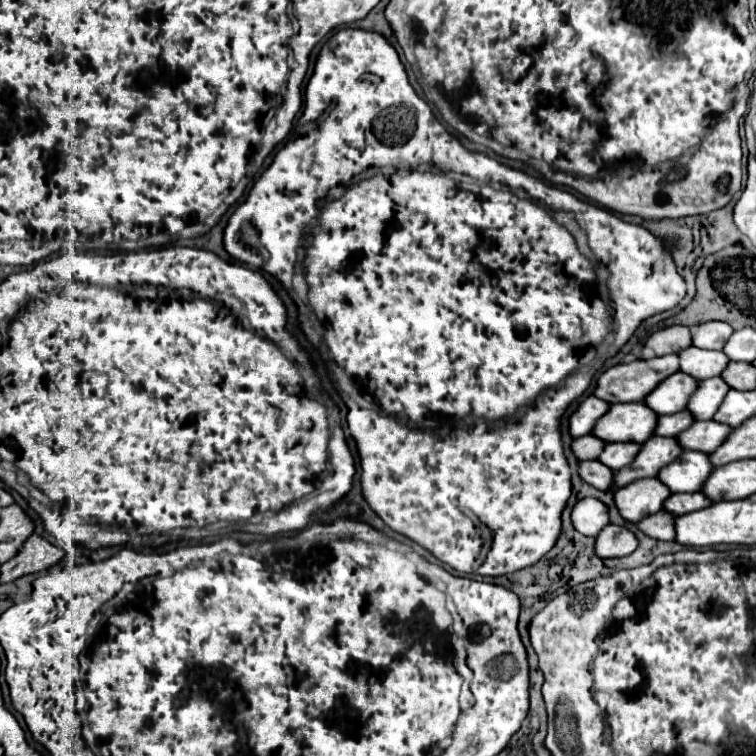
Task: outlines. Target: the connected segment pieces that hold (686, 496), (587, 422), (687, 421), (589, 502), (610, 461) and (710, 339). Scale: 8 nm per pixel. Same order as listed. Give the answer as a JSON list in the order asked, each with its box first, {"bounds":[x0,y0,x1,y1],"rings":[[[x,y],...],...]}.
[{"bounds":[664,491,712,515],"rings":[[[696,491],[696,493],[674,493],[674,495],[670,495],[670,499],[666,499],[664,509],[674,513],[674,515],[684,515],[684,513],[692,513],[692,511],[704,509],[710,503],[712,501],[702,491]]]},{"bounds":[570,397,610,437],"rings":[[[588,397],[580,403],[580,407],[576,409],[576,413],[570,417],[570,433],[572,437],[582,437],[588,435],[596,421],[610,409],[610,403],[606,403],[604,399],[598,397]]]},{"bounds":[658,411,694,437],"rings":[[[680,411],[674,415],[662,415],[658,419],[658,433],[662,437],[676,437],[684,429],[688,429],[694,423],[694,417],[690,411]]]},{"bounds":[572,499,610,537],"rings":[[[580,499],[572,511],[572,523],[582,535],[596,537],[610,523],[608,507],[598,499]]]},{"bounds":[598,443,640,471],"rings":[[[606,443],[606,451],[602,451],[598,461],[618,471],[630,465],[638,453],[640,453],[640,445],[634,445],[634,443]]]},{"bounds":[692,321,734,349],"rings":[[[708,321],[706,325],[698,327],[696,335],[692,337],[692,345],[702,349],[722,349],[732,333],[734,329],[726,321]]]}]

